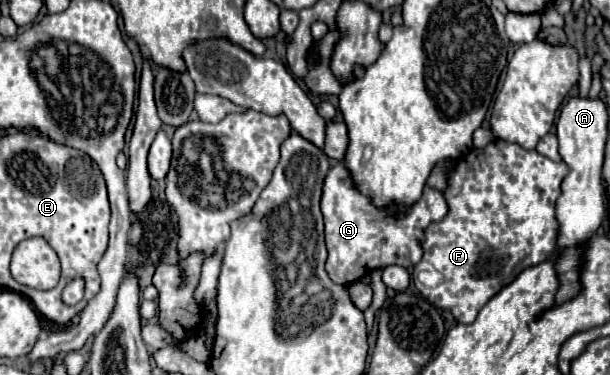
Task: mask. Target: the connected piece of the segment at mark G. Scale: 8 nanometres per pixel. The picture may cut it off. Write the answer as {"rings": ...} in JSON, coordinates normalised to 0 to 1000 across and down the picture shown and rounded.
{"rings":[[[552,432],[533,469],[526,565],[533,587],[536,656],[533,720],[549,757],[572,763],[592,747],[608,720],[625,720],[641,704],[661,715],[680,709],[693,688],[690,645],[697,629],[697,608],[707,592],[720,592],[733,571],[733,539],[723,507],[697,496],[693,523],[680,544],[674,544],[661,576],[654,571],[654,549],[648,544],[634,555],[618,555],[608,528],[585,501],[569,443],[562,432]]]}

